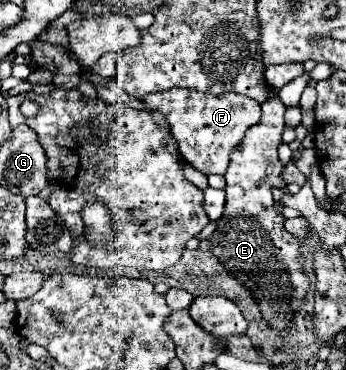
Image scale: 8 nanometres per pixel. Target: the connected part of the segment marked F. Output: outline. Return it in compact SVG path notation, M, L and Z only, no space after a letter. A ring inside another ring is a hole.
M170 89L146 95L144 103L146 109L154 109L166 117L182 157L204 175L224 175L232 149L242 141L244 133L260 121L260 103L238 93L222 93L216 97L192 89Z

